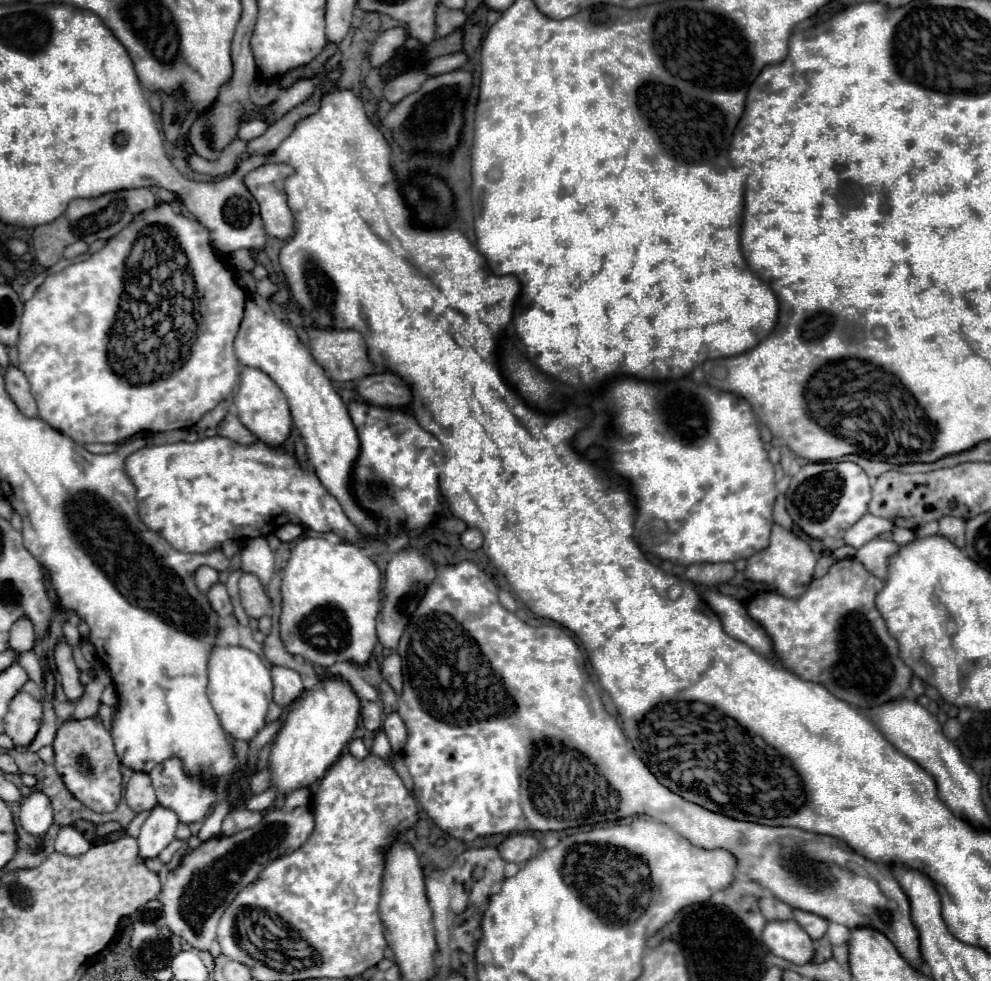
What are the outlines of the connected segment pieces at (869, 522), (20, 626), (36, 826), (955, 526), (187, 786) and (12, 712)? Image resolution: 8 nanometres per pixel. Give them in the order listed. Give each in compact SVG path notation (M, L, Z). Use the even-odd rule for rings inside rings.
M866 514L862 516L852 528L848 528L844 532L844 542L848 546L854 546L854 548L860 548L862 544L866 544L868 540L884 534L884 532L890 532L894 528L894 522L890 520L884 520L880 516L872 516L872 514Z
M20 618L16 620L16 624L10 630L10 648L14 648L16 652L26 652L32 650L34 646L34 626L28 618Z
M34 790L22 800L20 824L36 838L42 838L52 826L52 804L42 790Z
M944 516L940 520L940 532L942 536L950 538L958 548L964 548L964 520L956 518L956 516Z
M170 758L162 764L158 764L152 772L150 772L152 784L156 788L156 798L158 804L164 808L170 808L176 812L178 820L184 824L192 824L192 822L200 822L206 818L208 808L214 804L216 800L216 790L208 784L204 784L200 780L200 776L188 776L182 768L182 762L178 758Z
M28 680L24 688L10 702L4 718L4 732L16 746L28 746L42 724L42 690L36 682Z

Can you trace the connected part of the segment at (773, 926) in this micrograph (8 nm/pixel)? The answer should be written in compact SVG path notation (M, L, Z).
M794 920L766 922L762 940L774 956L780 956L794 964L806 964L814 958L810 936Z

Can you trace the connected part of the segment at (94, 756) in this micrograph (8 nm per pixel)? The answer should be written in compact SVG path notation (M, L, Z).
M98 716L84 720L66 720L54 738L54 766L66 788L94 812L114 812L122 798L120 760L114 752L112 736Z

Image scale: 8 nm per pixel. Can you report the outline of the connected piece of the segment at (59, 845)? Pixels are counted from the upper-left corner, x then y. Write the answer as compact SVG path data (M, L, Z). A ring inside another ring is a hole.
M62 826L56 836L56 852L62 854L84 854L90 848L90 842L72 826Z

